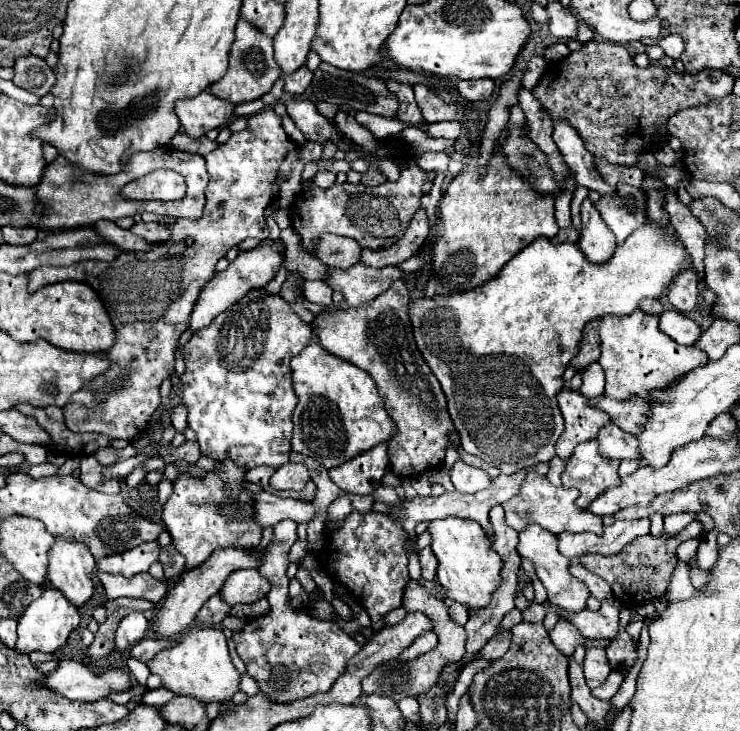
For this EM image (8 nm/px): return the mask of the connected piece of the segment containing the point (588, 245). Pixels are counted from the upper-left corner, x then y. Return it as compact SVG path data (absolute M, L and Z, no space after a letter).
M585 199L581 205L581 223L583 233L579 249L585 253L585 257L591 259L591 263L605 263L605 259L611 259L617 247L615 237L589 199Z

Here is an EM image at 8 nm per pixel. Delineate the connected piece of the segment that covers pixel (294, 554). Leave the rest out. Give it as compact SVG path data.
M295 541L293 543L293 547L291 547L291 551L289 551L289 561L291 563L299 563L303 557L307 555L307 541Z

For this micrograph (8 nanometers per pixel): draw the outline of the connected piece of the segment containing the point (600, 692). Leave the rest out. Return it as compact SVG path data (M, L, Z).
M612 672L602 686L592 690L592 695L604 701L610 701L620 689L624 677L625 674L621 672Z

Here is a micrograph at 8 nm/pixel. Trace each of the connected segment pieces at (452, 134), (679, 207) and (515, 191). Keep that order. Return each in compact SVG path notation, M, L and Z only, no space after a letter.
M441 121L429 125L429 135L431 137L449 137L449 139L459 139L461 135L461 123L459 121Z
M667 189L667 203L665 203L665 209L667 213L671 215L671 225L673 229L677 231L681 243L685 245L685 249L689 251L691 255L691 261L695 265L695 273L697 277L703 281L705 277L705 265L703 265L703 259L705 259L705 227L691 215L689 207L683 205L673 193L671 189Z
M505 127L497 137L493 157L485 165L483 173L479 171L477 157L471 157L461 175L457 175L447 185L439 203L439 239L433 243L433 273L429 277L425 295L451 295L469 291L495 277L511 257L515 257L537 237L551 239L557 235L559 227L555 223L555 195L537 195L537 191L533 191L533 187L529 187L525 179L517 175L517 171L507 167L505 159L501 157L501 143L507 139L507 135L509 127Z

